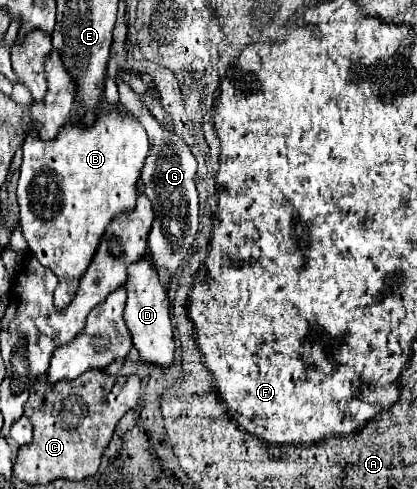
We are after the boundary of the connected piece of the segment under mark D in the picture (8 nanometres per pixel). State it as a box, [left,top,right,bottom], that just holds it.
[125,258,175,368]

